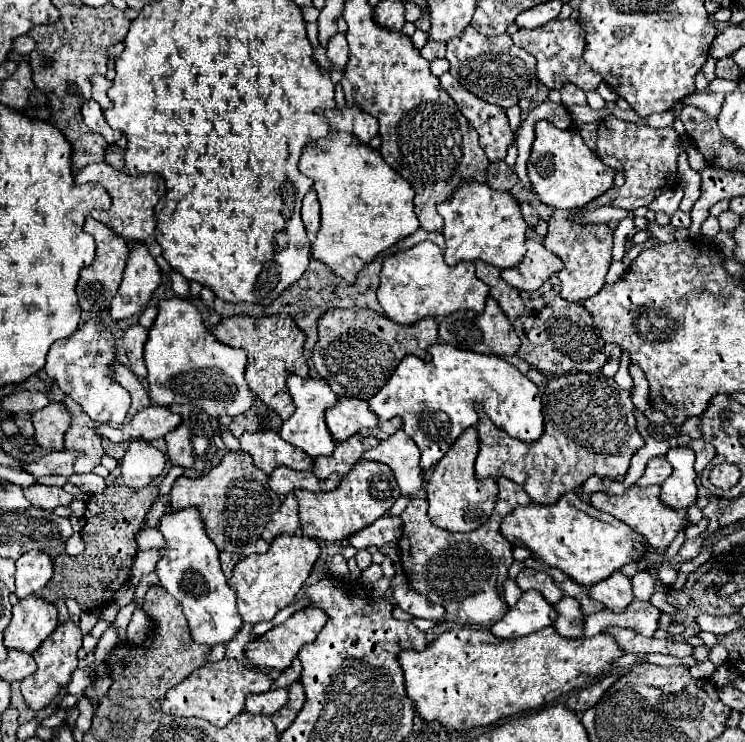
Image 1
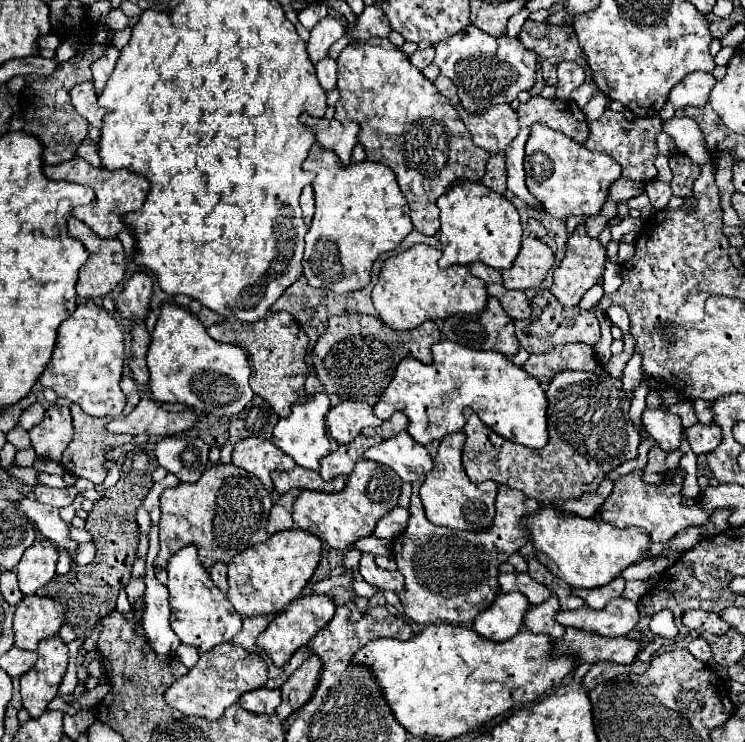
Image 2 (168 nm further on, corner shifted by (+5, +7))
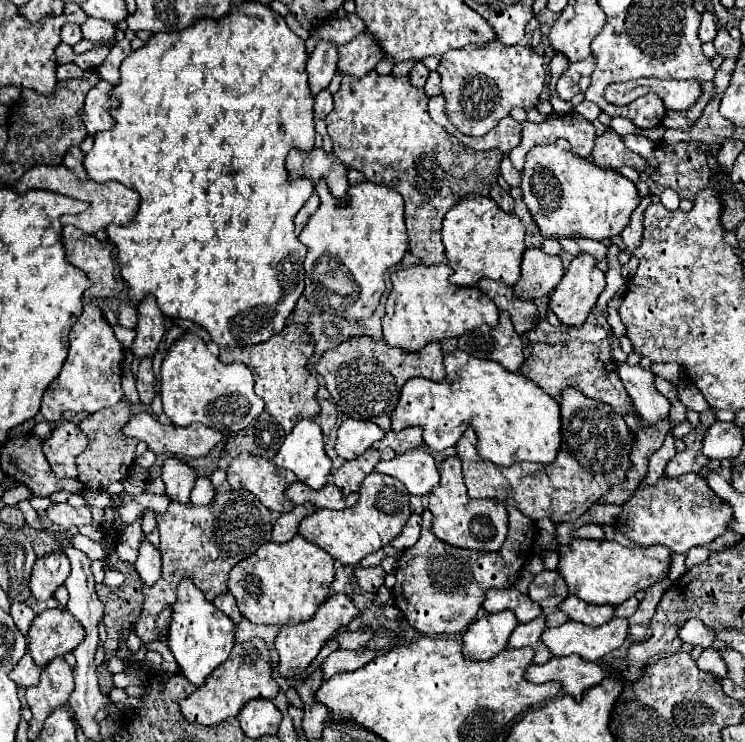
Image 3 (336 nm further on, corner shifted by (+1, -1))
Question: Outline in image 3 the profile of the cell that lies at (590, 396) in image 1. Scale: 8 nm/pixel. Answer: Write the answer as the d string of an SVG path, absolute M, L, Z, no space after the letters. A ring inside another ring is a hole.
M563 391L561 395L561 421L563 441L557 461L551 465L515 463L511 467L495 467L483 463L475 455L475 431L471 427L457 441L455 451L463 463L465 485L471 499L501 499L505 505L517 507L525 517L537 521L549 517L553 523L575 523L603 493L613 485L625 481L625 469L631 467L631 433L623 417L607 409L605 403L593 403L579 391Z

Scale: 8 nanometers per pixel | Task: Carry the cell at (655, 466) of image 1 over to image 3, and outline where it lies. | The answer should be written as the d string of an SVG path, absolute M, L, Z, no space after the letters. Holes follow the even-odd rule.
M701 424L685 435L685 439L683 439L685 449L679 451L667 463L667 469L665 469L667 477L679 477L679 475L685 475L685 473L699 473L709 463L709 459L701 453L702 440L707 428L707 426Z

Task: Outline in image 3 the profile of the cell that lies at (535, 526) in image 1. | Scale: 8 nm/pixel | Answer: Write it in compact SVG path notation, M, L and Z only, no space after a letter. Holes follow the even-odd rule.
M575 539L571 545L559 549L559 571L567 579L569 593L591 605L617 607L637 591L645 591L653 583L667 579L671 569L673 551L663 545L651 547L623 547L615 541L589 541Z

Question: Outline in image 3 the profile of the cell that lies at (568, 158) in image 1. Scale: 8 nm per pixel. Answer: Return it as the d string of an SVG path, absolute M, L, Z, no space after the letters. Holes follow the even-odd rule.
M563 139L551 145L533 147L527 153L521 191L533 221L547 239L611 239L623 233L623 229L629 225L631 213L641 203L639 191L629 179L625 179L621 173L599 169L589 159L577 157Z

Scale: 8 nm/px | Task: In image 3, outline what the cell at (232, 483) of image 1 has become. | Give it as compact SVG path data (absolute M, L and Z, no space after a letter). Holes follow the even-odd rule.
M229 491L217 493L213 505L207 507L171 503L165 513L157 515L157 529L161 533L159 547L163 555L163 575L153 587L143 585L143 623L135 625L141 643L159 637L157 617L165 607L175 603L175 591L183 579L191 579L209 601L227 593L229 571L241 559L255 553L261 543L271 541L271 513L251 493L241 497L239 493Z

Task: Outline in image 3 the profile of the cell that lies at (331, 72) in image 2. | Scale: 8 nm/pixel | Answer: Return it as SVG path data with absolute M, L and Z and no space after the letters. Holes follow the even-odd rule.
M325 89L315 97L315 119L325 119L333 107L333 95Z

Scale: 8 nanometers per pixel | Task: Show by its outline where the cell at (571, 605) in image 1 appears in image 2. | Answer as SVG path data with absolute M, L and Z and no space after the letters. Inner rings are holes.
M551 595L545 603L541 605L531 605L525 615L525 629L533 633L547 633L553 639L561 639L565 633L565 627L555 621L555 615L559 613L559 599Z

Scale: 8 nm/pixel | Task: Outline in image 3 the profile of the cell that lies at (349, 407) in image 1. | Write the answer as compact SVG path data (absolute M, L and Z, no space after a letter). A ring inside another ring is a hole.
M345 419L337 431L335 451L339 457L351 461L363 455L375 441L381 441L385 431L371 421L363 419Z

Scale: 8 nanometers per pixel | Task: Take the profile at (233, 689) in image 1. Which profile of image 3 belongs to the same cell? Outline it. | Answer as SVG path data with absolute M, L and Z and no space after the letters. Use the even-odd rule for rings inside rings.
M257 637L245 643L235 643L229 659L207 677L207 683L181 701L181 713L187 721L199 725L215 725L227 717L235 717L247 701L259 697L273 699L279 693L279 685L271 677L271 671L271 655L263 639Z

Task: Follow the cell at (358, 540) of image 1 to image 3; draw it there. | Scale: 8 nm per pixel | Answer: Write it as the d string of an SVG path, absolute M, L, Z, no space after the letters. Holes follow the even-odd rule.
M411 515L407 525L403 527L403 533L399 535L399 539L393 539L391 545L399 551L405 551L409 547L413 547L419 539L419 531L421 531L421 517L419 515Z

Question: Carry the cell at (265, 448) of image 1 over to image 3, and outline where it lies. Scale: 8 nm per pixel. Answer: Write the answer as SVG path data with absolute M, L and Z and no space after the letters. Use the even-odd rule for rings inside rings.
M251 453L237 455L227 469L227 483L231 489L245 489L253 493L269 511L289 513L295 505L285 497L285 489L295 483L291 471L283 471L273 461L259 459Z

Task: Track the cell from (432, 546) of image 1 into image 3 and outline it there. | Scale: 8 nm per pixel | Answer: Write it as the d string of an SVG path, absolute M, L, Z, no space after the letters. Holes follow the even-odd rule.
M507 507L509 533L497 553L481 555L477 551L459 551L439 543L431 531L431 511L423 511L421 539L407 549L397 561L397 583L393 587L395 605L401 607L411 627L425 635L453 635L463 633L475 619L489 589L509 589L515 585L527 559L533 555L535 521L527 519L519 509Z

